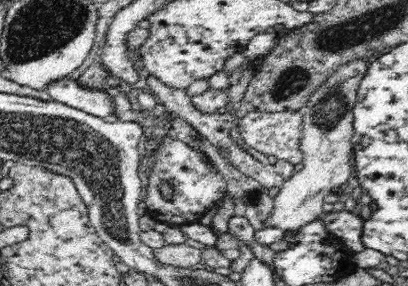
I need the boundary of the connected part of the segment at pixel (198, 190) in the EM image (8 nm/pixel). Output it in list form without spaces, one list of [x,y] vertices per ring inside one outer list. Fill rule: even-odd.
[[[168,133],[158,142],[158,148],[155,151],[152,154],[154,162],[144,200],[147,205],[147,214],[156,222],[166,223],[168,226],[180,226],[199,221],[201,215],[207,213],[209,208],[222,198],[223,193],[226,192],[227,183],[204,153],[197,152]],[[161,181],[171,182],[173,186],[171,200],[165,200],[160,193]]]

